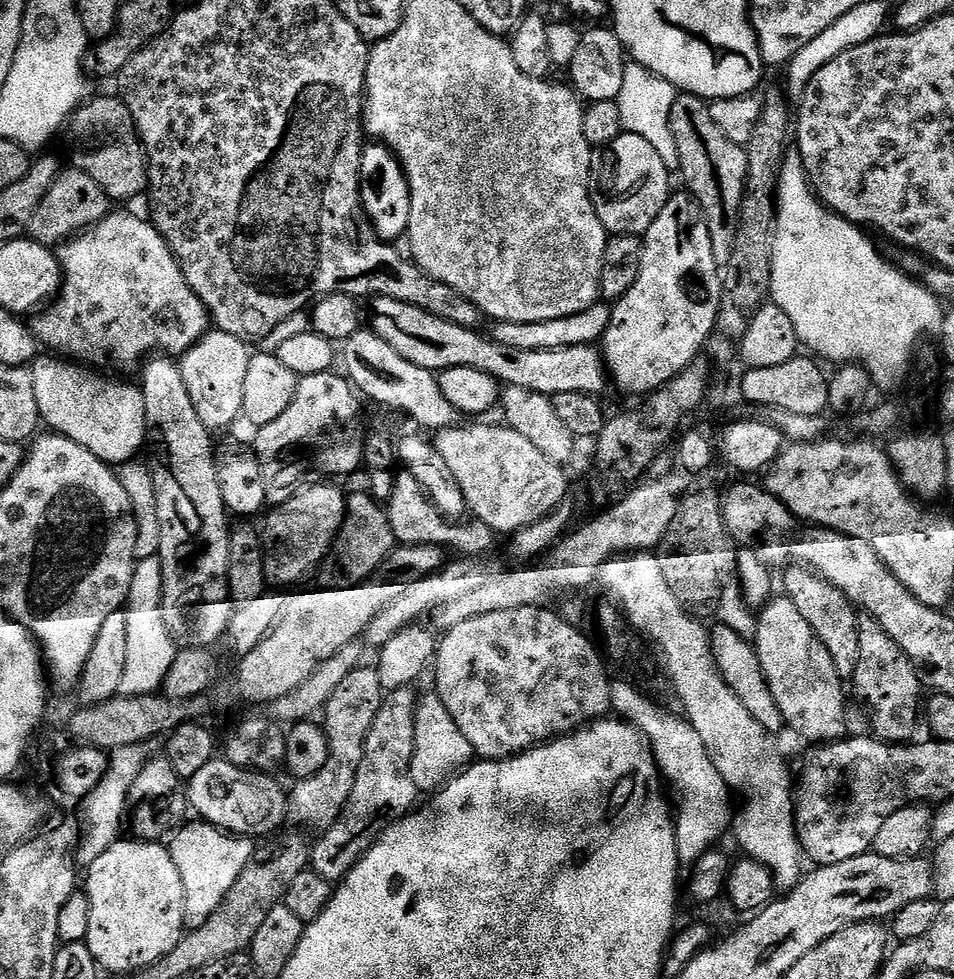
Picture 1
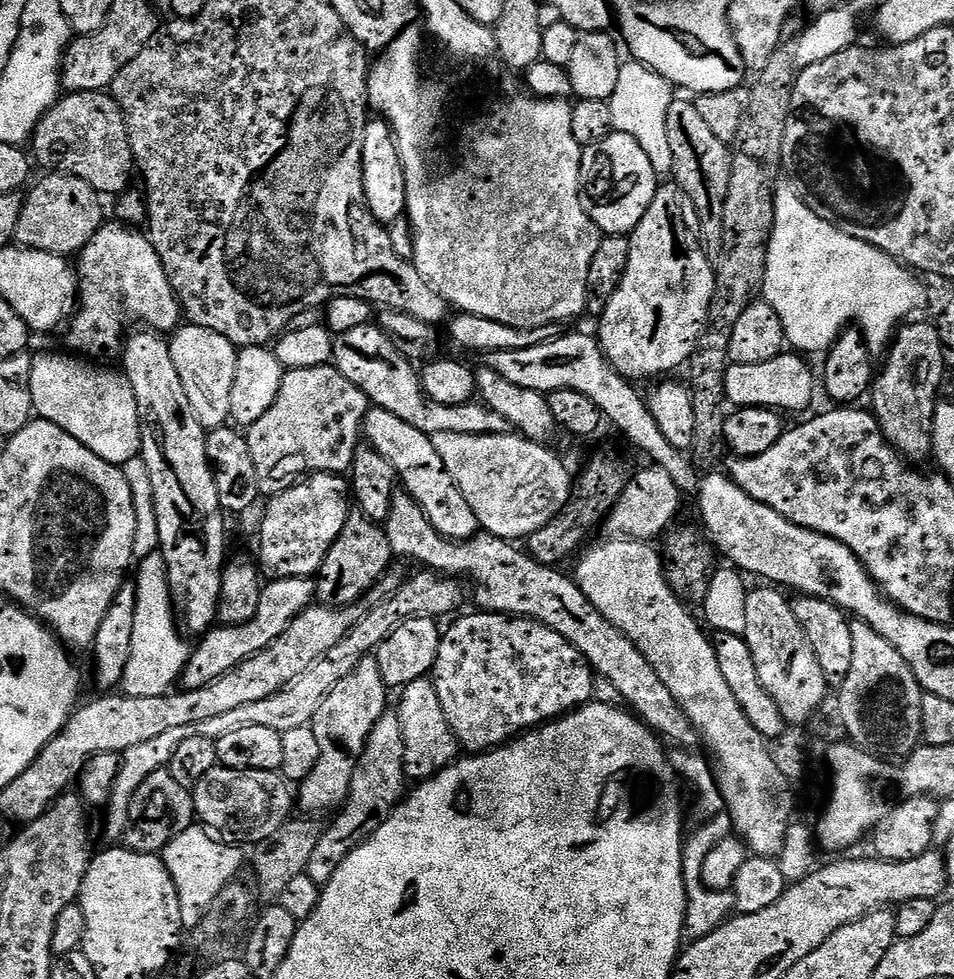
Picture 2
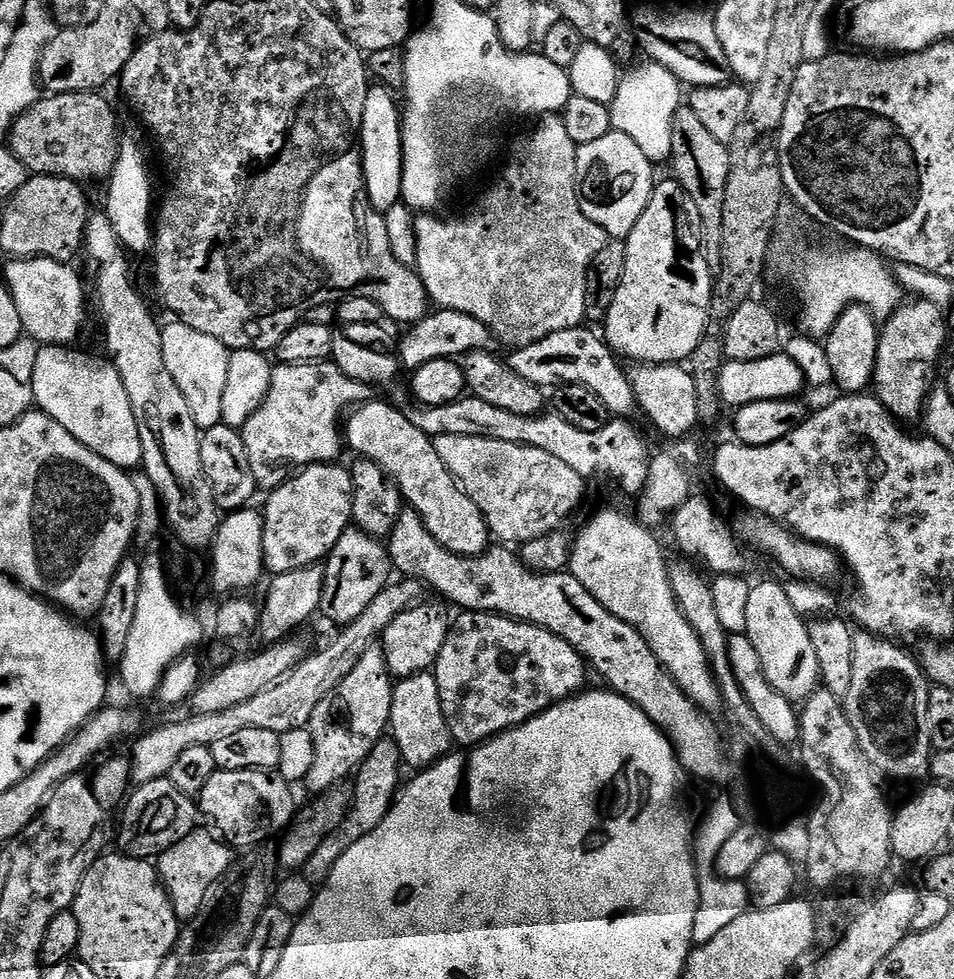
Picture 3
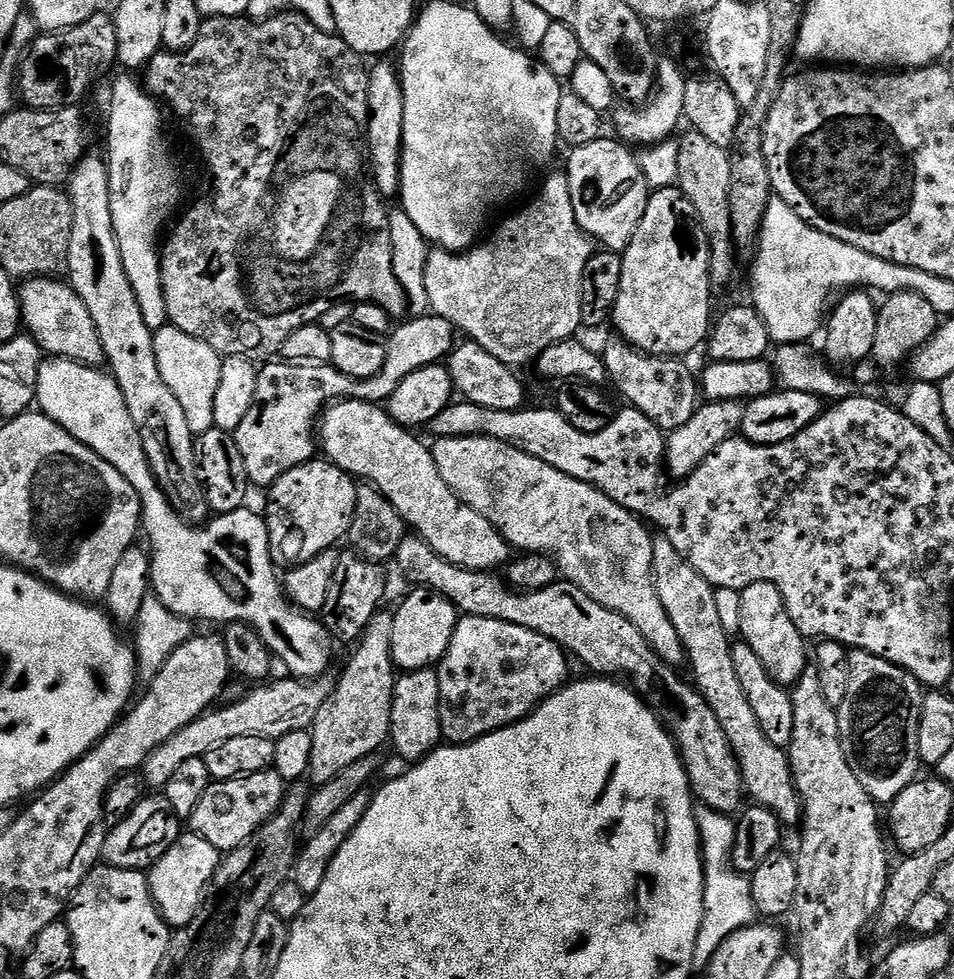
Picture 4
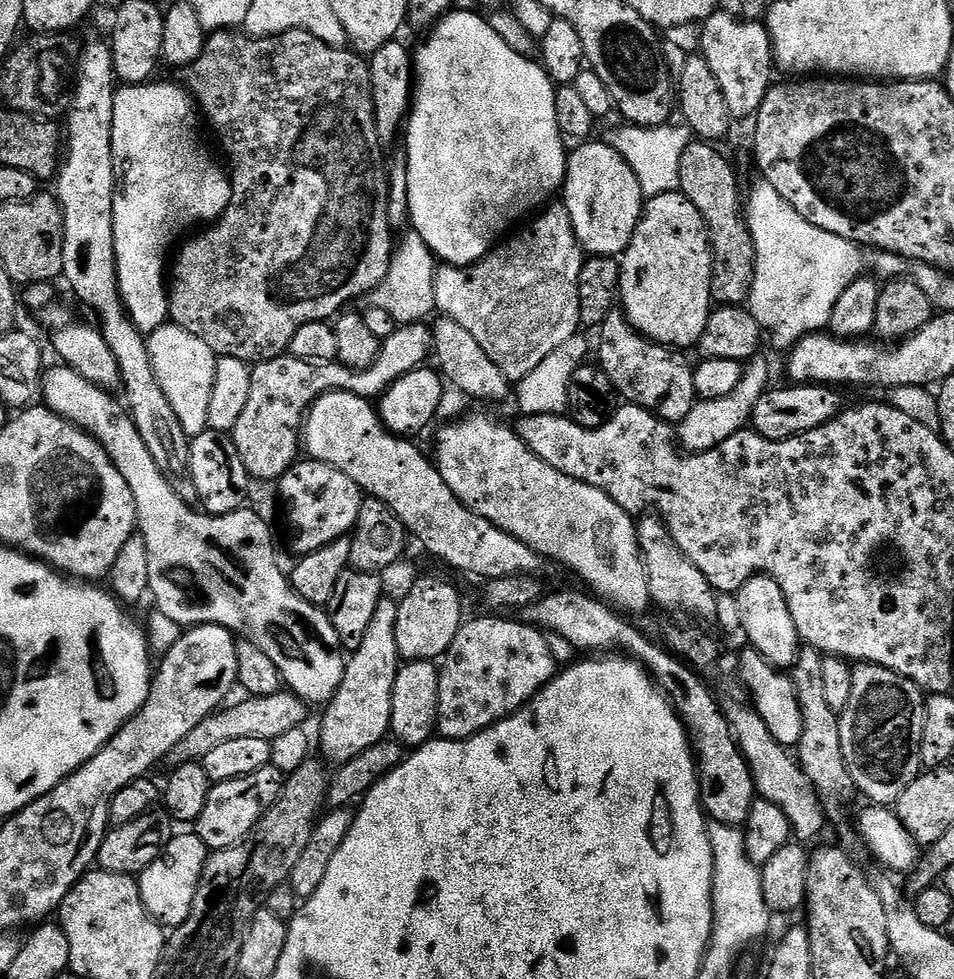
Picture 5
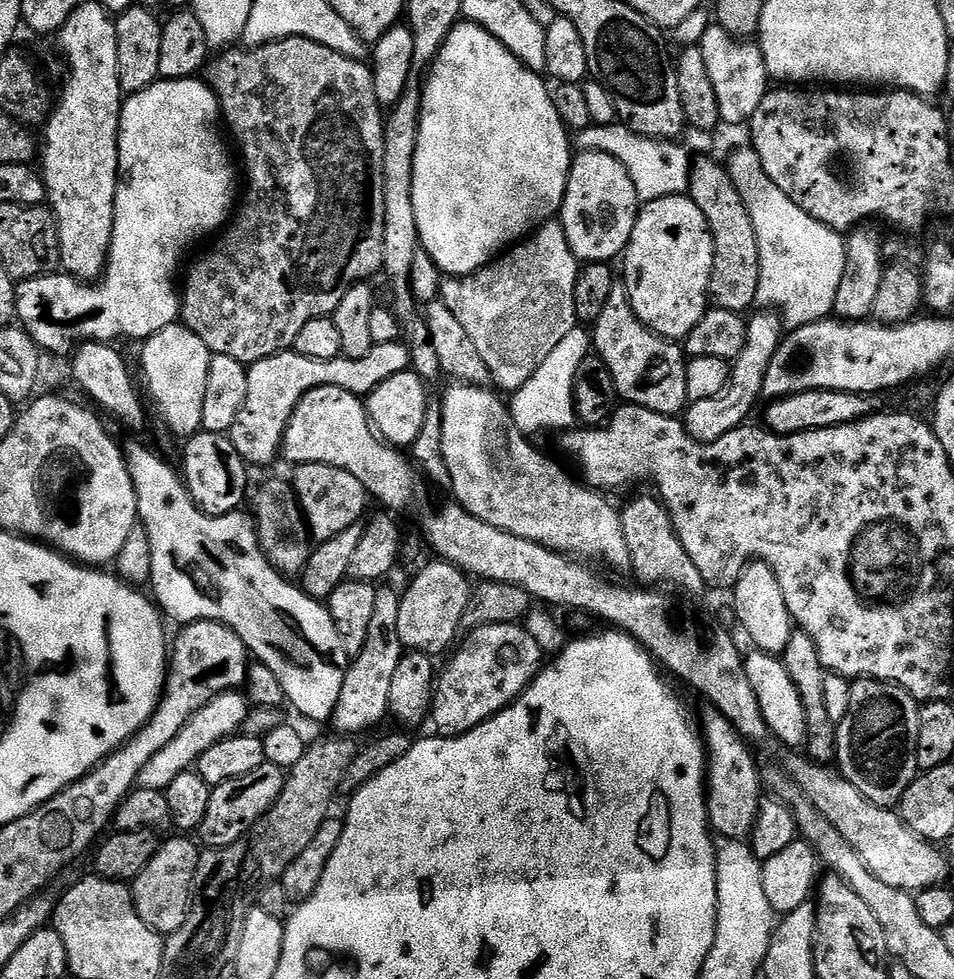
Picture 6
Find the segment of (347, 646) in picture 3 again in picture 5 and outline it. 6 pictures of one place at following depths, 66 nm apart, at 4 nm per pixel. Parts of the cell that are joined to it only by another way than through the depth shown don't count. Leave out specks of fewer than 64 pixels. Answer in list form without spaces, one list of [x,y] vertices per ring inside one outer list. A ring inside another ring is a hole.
[[[287,690],[269,696],[248,696],[240,699],[244,700],[238,701],[233,708],[217,710],[198,726],[194,726],[194,730],[190,730],[190,734],[186,734],[186,738],[172,751],[171,763],[177,765],[203,761],[204,756],[210,754],[210,750],[214,750],[222,742],[231,742],[233,738],[273,740],[278,738],[278,734],[286,734],[286,730],[301,727],[310,712],[309,705],[302,698]]]

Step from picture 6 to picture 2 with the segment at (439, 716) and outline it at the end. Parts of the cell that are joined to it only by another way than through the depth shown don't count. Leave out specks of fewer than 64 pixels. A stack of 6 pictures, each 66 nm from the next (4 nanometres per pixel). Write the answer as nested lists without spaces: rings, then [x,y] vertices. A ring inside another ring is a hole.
[[[483,610],[455,620],[449,628],[443,629],[438,658],[430,676],[438,690],[438,702],[442,702],[442,714],[446,714],[446,722],[450,722],[450,730],[454,730],[465,753],[490,752],[541,724],[575,712],[597,695],[598,680],[587,658],[550,626],[538,620]]]

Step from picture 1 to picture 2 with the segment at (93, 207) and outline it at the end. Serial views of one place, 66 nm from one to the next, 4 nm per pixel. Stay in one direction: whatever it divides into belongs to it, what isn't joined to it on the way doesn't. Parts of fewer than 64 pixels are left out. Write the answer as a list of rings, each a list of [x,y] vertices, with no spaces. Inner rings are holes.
[[[44,174],[34,184],[27,189],[28,196],[26,192],[23,197],[24,205],[22,214],[18,214],[15,243],[21,248],[46,250],[46,254],[75,257],[106,223],[103,204],[105,201],[101,193],[96,192],[90,182],[82,182],[82,178],[63,174]]]

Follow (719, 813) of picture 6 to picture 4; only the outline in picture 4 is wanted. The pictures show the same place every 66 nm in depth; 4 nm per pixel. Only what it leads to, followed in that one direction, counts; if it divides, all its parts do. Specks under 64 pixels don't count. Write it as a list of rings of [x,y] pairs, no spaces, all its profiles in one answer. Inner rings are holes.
[[[415,534],[405,535],[402,546],[398,546],[396,551],[395,564],[397,570],[409,580],[409,585],[428,588],[432,592],[442,594],[456,608],[457,613],[465,616],[494,618],[502,622],[510,622],[514,626],[526,626],[526,630],[534,630],[538,634],[550,638],[575,659],[577,656],[586,667],[596,671],[593,673],[604,678],[627,678],[631,687],[641,697],[646,698],[652,711],[659,716],[660,723],[667,728],[668,735],[676,741],[680,761],[683,762],[688,775],[688,786],[692,789],[693,797],[703,807],[713,808],[719,812],[736,814],[741,811],[746,800],[744,779],[740,773],[740,762],[726,738],[726,730],[722,730],[722,722],[718,722],[714,710],[710,710],[706,698],[700,691],[693,687],[687,679],[684,681],[676,673],[679,671],[655,652],[652,643],[644,637],[642,630],[638,630],[638,626],[634,626],[634,622],[622,618],[622,614],[611,612],[609,608],[603,608],[577,584],[557,582],[546,586],[541,592],[521,592],[511,587],[503,575],[492,572],[472,572],[468,568],[454,566],[450,562],[446,562],[446,558],[439,556],[424,539]]]

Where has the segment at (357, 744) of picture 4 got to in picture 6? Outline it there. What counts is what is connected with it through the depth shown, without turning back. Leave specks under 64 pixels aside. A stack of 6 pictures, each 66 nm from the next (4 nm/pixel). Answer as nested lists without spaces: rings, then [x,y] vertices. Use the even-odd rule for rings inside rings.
[[[376,588],[374,614],[370,617],[370,631],[366,634],[366,646],[362,654],[351,657],[347,665],[342,694],[338,694],[338,706],[334,710],[330,724],[340,734],[368,732],[375,724],[380,724],[389,715],[390,682],[394,679],[394,670],[406,651],[398,638],[398,606],[401,593],[392,588]]]

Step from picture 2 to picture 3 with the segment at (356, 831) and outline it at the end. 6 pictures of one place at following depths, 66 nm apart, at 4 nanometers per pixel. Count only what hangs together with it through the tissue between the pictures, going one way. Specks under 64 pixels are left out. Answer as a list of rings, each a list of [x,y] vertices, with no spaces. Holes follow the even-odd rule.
[[[391,738],[379,740],[374,746],[374,750],[370,750],[370,754],[361,762],[360,767],[354,773],[356,789],[346,818],[329,834],[326,842],[322,842],[322,846],[318,846],[314,858],[310,858],[310,862],[302,870],[302,875],[311,884],[314,886],[323,885],[334,870],[338,858],[342,858],[346,849],[354,846],[354,842],[358,842],[362,837],[371,834],[382,822],[384,815],[392,809],[392,802],[396,799],[396,793],[402,784],[400,768],[402,769],[402,761],[395,740]]]

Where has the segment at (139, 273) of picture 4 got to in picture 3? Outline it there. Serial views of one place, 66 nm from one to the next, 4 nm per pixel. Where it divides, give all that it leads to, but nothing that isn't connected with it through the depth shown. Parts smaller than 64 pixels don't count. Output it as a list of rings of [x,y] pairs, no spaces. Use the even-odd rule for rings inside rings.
[[[125,139],[120,146],[120,163],[107,181],[108,208],[106,214],[118,234],[121,244],[129,253],[144,252],[154,244],[154,196],[152,200],[152,172],[148,169],[148,156],[136,140]]]

